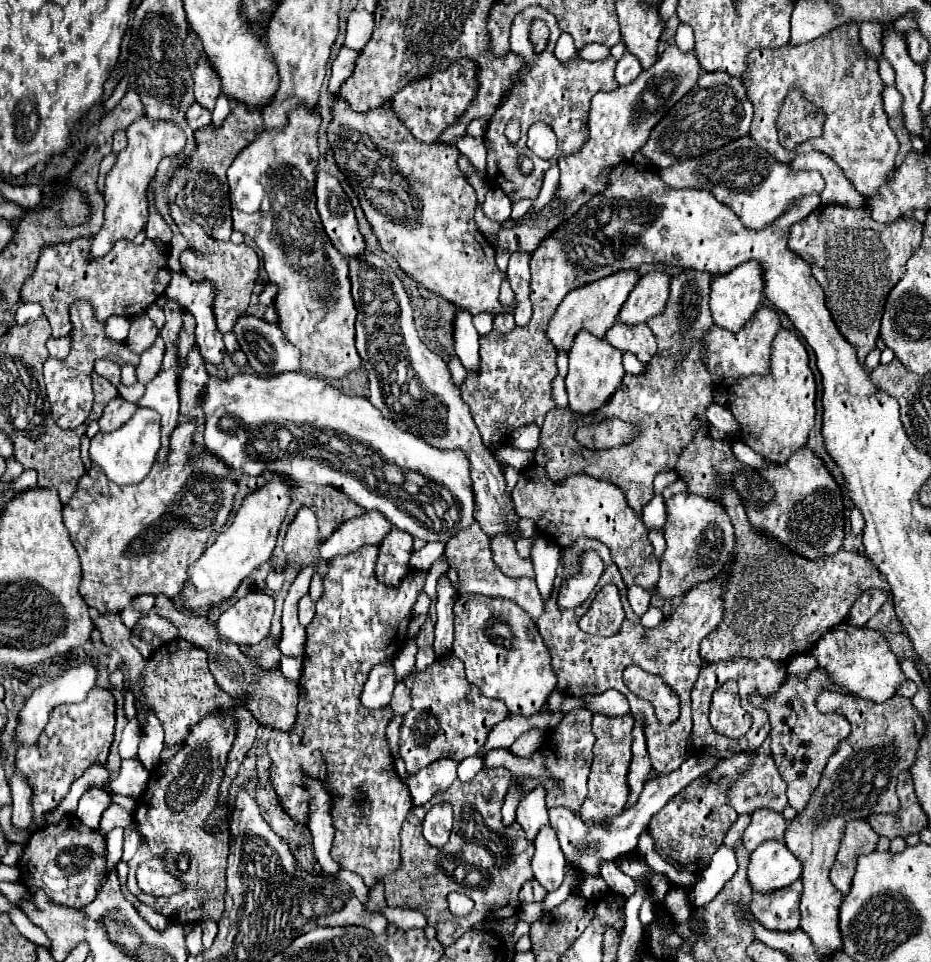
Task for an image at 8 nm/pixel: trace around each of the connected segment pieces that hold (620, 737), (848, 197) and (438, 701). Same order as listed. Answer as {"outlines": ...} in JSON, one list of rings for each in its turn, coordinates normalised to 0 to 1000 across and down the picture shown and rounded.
{"outlines":[[[[671,742],[663,746],[654,744],[637,744],[637,763],[639,763],[639,775],[637,775],[637,796],[633,805],[633,825],[628,834],[622,840],[622,850],[631,859],[648,859],[652,852],[665,848],[671,842],[673,836],[673,800],[678,794],[678,773],[680,773],[680,753],[682,748]]],[[[865,158],[856,160],[852,166],[858,168],[845,168],[845,173],[852,179],[858,177],[878,177],[886,185],[886,202],[882,202],[882,212],[905,212],[910,216],[927,216],[929,206],[918,198],[916,189],[908,183],[903,173],[884,158]]],[[[487,680],[469,684],[467,690],[446,707],[441,726],[444,736],[435,742],[429,763],[429,788],[439,802],[448,802],[472,788],[484,788],[484,778],[491,792],[502,786],[512,786],[530,755],[547,744],[538,728],[525,728],[512,713],[502,709],[497,688]]]]}

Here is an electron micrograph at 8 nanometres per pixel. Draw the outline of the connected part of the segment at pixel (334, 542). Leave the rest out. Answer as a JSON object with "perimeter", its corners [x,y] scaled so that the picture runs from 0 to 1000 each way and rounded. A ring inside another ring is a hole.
{"perimeter":[[[392,532],[368,543],[345,568],[345,580],[358,582],[362,576],[375,576],[392,565],[409,565],[422,551],[422,545],[409,532]]]}

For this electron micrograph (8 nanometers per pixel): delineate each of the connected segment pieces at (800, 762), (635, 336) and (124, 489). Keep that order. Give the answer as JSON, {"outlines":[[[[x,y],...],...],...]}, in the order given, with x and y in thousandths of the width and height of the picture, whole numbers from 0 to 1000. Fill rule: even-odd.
{"outlines":[[[[873,694],[867,705],[858,705],[856,701],[845,701],[835,719],[820,726],[813,717],[805,721],[805,730],[811,736],[820,736],[826,742],[828,751],[828,786],[835,790],[839,805],[845,811],[845,827],[847,836],[860,844],[869,834],[873,821],[882,811],[882,802],[888,794],[888,788],[897,782],[901,771],[912,765],[914,755],[908,744],[901,740],[884,742],[878,736],[878,723],[884,717],[910,717],[893,709],[893,703],[886,694]]],[[[661,335],[658,341],[650,347],[650,353],[667,366],[669,364],[680,366],[691,378],[695,378],[706,366],[704,349],[701,349],[701,345],[697,343],[695,337],[671,339],[667,335]]],[[[203,437],[186,447],[179,476],[175,480],[166,480],[151,503],[126,505],[113,495],[108,484],[100,482],[85,499],[78,518],[68,526],[68,543],[76,555],[76,563],[83,570],[89,590],[85,615],[91,626],[108,638],[132,634],[147,617],[177,617],[186,624],[199,605],[199,590],[220,574],[222,561],[242,549],[257,503],[248,495],[250,486],[222,466],[212,474],[203,472],[209,462],[209,445],[212,439]],[[222,522],[235,522],[237,526],[235,530],[224,530]]]]}

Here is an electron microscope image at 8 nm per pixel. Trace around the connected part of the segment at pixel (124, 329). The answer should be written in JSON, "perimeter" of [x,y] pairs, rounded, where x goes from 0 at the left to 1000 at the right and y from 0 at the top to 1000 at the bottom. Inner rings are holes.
{"perimeter":[[[119,328],[113,335],[113,347],[124,356],[134,356],[139,345],[139,333],[132,328]]]}

